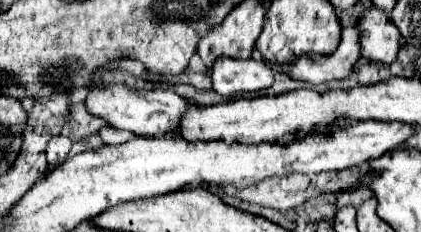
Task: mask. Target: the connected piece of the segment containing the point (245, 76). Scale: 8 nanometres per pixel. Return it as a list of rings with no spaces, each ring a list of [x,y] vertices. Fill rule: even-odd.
[[[217,59],[215,67],[209,71],[213,79],[213,89],[231,97],[247,91],[263,91],[273,85],[273,71],[263,61],[253,59]]]

